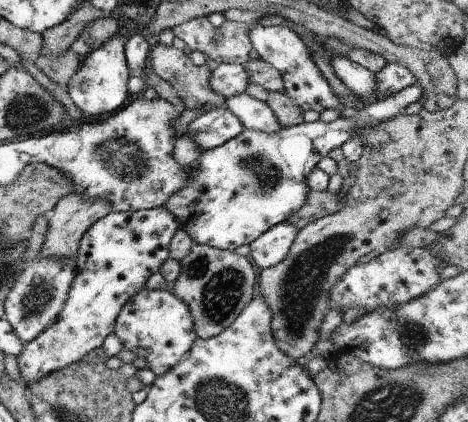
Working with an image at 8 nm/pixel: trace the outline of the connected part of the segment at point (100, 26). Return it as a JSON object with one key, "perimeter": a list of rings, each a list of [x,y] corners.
{"perimeter":[[[110,16],[104,19],[97,19],[87,25],[78,36],[78,39],[72,42],[69,47],[74,54],[83,60],[89,53],[92,53],[100,45],[104,45],[111,37],[114,37],[122,29],[119,28],[117,20]]]}

